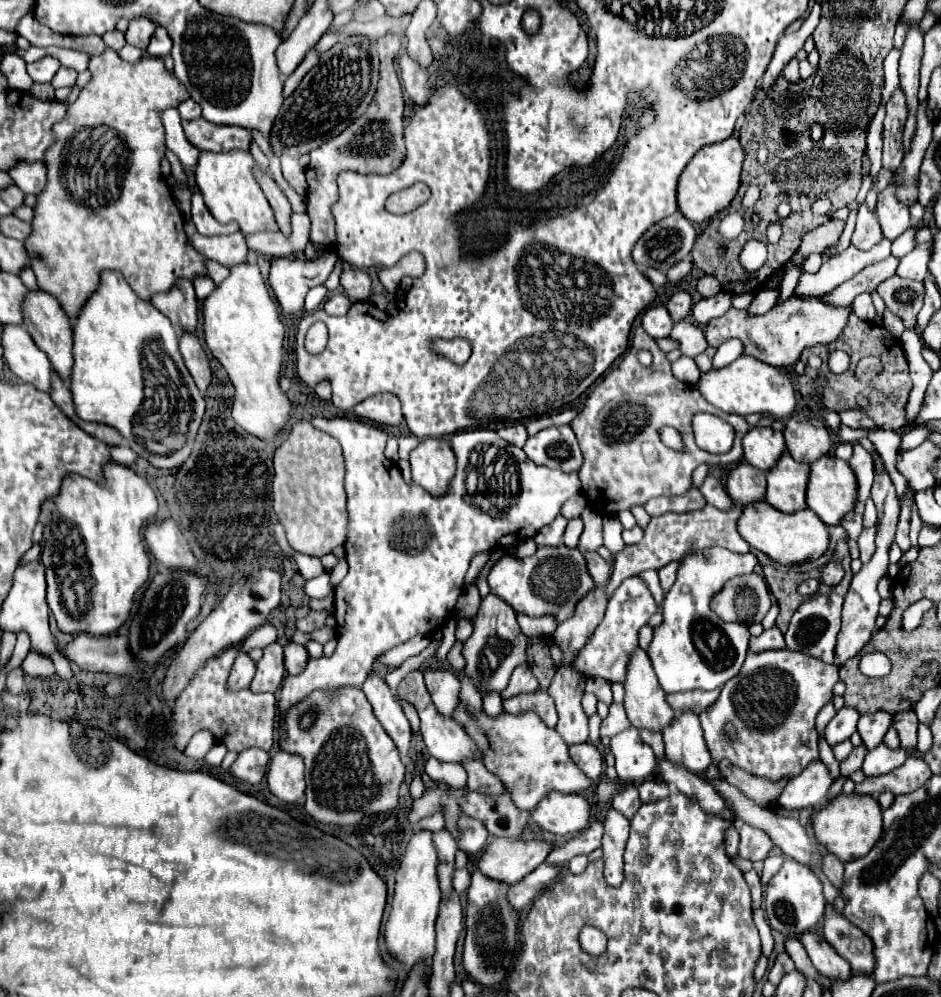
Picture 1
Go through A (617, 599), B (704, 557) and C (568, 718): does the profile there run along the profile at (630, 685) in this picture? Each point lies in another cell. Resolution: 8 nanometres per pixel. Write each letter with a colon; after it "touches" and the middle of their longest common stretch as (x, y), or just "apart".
A: touches (629, 663)
B: touches (655, 673)
C: apart

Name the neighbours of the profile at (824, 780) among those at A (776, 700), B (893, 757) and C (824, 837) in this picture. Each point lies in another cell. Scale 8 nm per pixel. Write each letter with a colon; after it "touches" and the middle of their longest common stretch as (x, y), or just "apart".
A: touches (804, 768)
B: apart
C: touches (822, 804)

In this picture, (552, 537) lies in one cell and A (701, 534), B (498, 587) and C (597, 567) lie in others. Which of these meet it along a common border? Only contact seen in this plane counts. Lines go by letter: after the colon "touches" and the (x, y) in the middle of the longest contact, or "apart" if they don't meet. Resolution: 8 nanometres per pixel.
A: apart
B: touches (549, 546)
C: apart

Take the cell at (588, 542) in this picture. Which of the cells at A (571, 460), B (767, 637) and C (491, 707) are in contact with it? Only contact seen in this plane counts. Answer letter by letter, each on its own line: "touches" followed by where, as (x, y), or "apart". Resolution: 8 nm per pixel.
A: apart
B: apart
C: apart

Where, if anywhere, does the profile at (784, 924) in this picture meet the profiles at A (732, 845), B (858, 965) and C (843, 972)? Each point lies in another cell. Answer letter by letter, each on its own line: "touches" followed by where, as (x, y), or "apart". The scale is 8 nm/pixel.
A: apart
B: touches (824, 912)
C: touches (804, 932)

